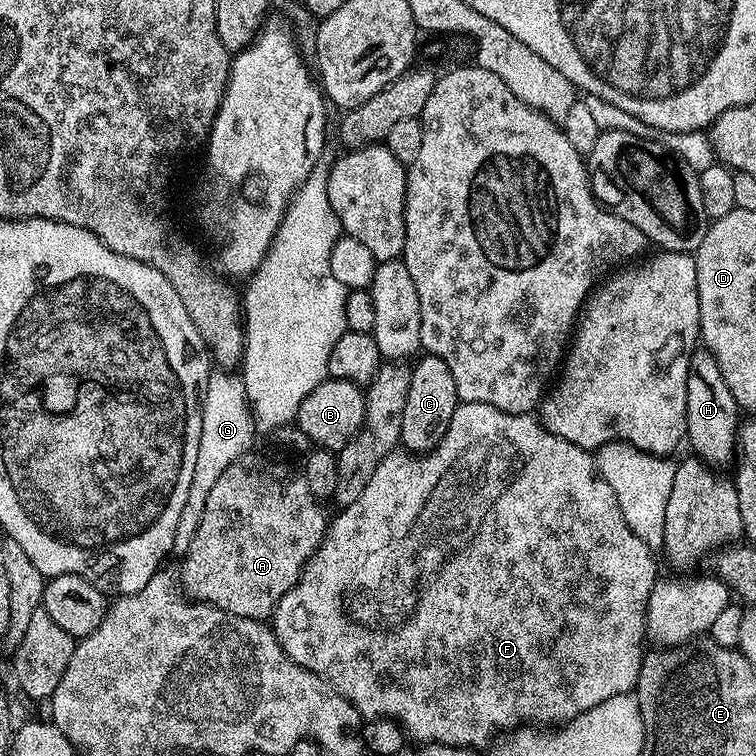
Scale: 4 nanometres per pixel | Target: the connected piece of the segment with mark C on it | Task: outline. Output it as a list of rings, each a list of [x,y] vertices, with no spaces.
[[[424,354],[415,363],[411,365],[410,391],[406,394],[406,410],[402,410],[400,444],[409,453],[427,454],[434,451],[442,442],[450,426],[450,418],[454,418],[456,405],[461,401],[458,398],[458,386],[454,386],[454,374],[450,374],[450,366],[446,366],[442,358]]]

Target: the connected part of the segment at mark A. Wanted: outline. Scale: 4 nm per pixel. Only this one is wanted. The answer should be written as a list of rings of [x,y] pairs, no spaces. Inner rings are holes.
[[[256,450],[245,452],[230,466],[226,466],[226,471],[220,475],[218,482],[214,482],[214,487],[210,489],[210,494],[206,497],[206,510],[202,510],[202,522],[198,524],[198,530],[190,542],[188,551],[183,553],[182,556],[182,560],[184,560],[183,591],[193,601],[201,604],[213,604],[215,608],[221,608],[242,618],[250,618],[261,622],[267,621],[273,610],[278,606],[280,599],[300,581],[300,575],[304,573],[308,559],[320,549],[320,543],[324,541],[324,535],[327,534],[330,523],[329,513],[324,513],[324,507],[325,505],[316,499],[316,496],[310,490],[310,486],[306,486],[303,471],[296,469],[295,472],[290,465],[283,464],[280,460],[271,460],[268,456],[259,456]]]

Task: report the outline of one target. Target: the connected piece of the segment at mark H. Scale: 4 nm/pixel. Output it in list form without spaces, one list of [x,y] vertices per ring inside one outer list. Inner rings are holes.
[[[700,346],[692,353],[688,363],[688,381],[686,382],[686,426],[688,427],[687,443],[697,457],[705,464],[717,470],[733,463],[736,454],[736,430],[742,423],[742,409],[736,405],[730,386],[718,370],[718,362],[707,348]]]

